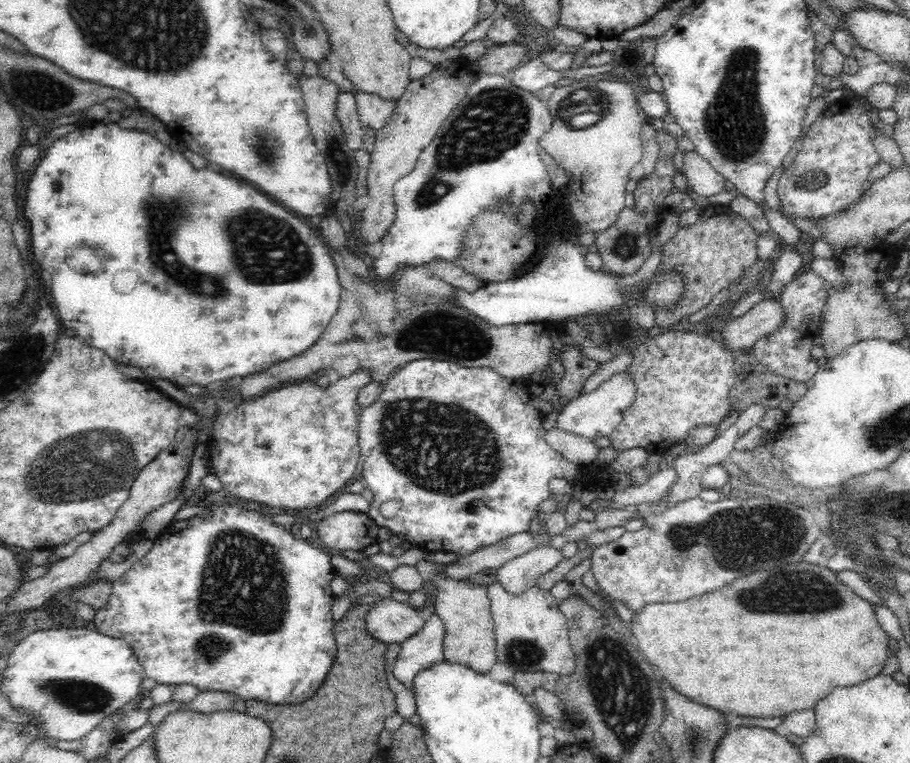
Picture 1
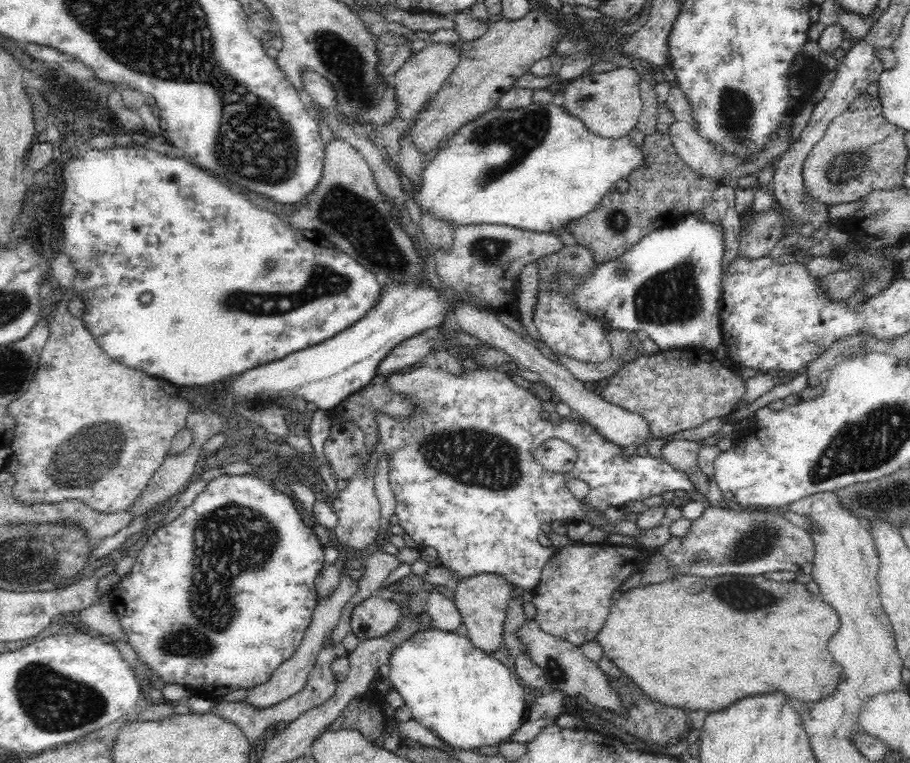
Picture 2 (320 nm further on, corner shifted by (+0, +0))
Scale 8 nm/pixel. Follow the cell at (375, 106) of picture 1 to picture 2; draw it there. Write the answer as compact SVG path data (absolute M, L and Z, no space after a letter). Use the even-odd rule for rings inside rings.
M432 42L425 48L418 50L410 57L396 72L392 78L395 85L397 96L397 117L409 120L420 110L420 106L437 93L444 84L444 81L452 74L457 63L460 62L461 42L450 42L442 44L441 42Z

